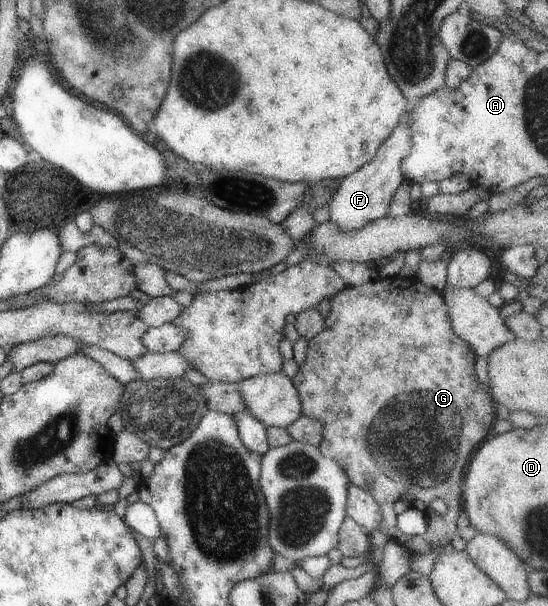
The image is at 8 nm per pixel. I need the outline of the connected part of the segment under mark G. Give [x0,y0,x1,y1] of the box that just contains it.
[291,275,495,553]

